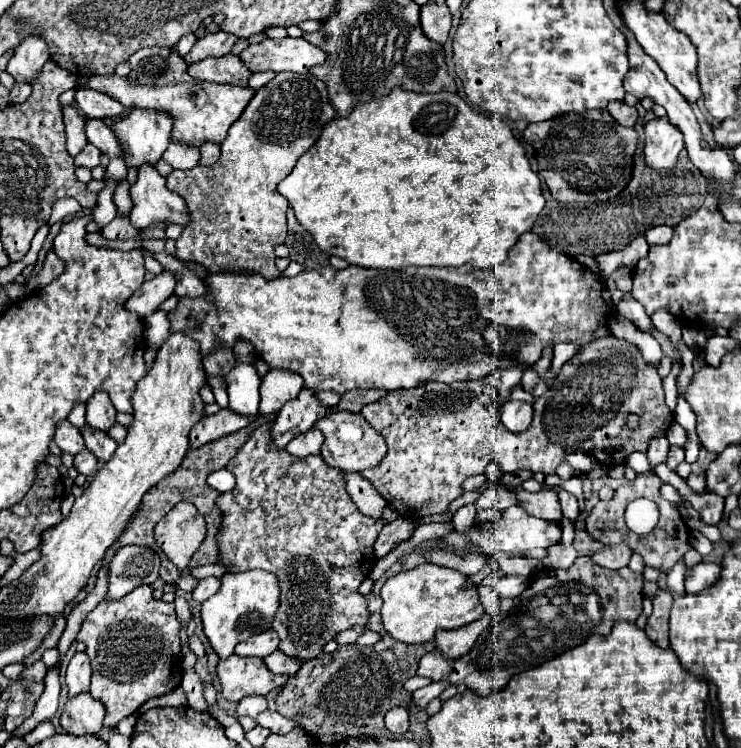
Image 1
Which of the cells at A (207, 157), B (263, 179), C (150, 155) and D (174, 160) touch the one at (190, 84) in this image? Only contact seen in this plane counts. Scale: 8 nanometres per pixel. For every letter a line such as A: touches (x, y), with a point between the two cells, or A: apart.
A: touches (211, 142)
B: touches (238, 118)
C: touches (161, 112)
D: touches (184, 143)

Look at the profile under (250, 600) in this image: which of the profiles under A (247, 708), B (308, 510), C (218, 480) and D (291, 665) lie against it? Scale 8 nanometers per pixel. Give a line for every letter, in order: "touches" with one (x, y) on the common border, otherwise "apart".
A: apart
B: touches (277, 580)
C: apart
D: apart

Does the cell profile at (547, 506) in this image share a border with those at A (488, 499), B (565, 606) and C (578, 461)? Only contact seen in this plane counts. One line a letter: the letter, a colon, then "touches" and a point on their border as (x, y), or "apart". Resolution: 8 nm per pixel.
A: touches (512, 493)
B: apart
C: apart

